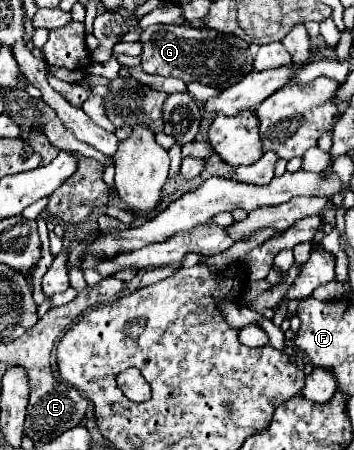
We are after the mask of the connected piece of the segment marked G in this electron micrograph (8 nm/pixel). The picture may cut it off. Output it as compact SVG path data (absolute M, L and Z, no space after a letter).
M185 20L183 24L155 24L141 32L141 68L147 74L173 76L181 78L185 84L201 82L223 90L247 76L253 70L253 56L249 54L249 46L245 40L237 36L227 36L217 30L193 28Z

